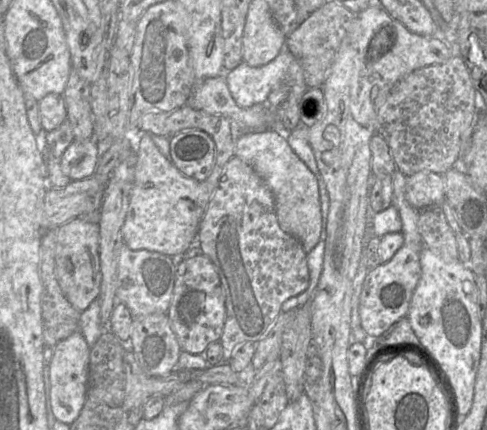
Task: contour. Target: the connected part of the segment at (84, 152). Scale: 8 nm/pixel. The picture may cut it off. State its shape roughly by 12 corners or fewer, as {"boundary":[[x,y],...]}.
{"boundary":[[94,139],[74,140],[59,159],[71,180],[95,173],[101,150]]}

